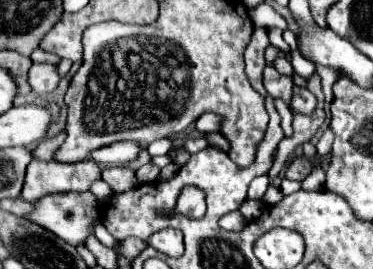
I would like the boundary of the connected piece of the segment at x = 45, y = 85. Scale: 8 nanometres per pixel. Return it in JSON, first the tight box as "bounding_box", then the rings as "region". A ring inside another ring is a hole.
{"bounding_box":[28,63,60,97],"region":[[[36,63],[36,65],[30,67],[28,81],[30,81],[32,93],[36,93],[36,97],[44,97],[44,95],[48,95],[48,93],[52,93],[56,89],[60,77],[58,77],[54,65]]]}

